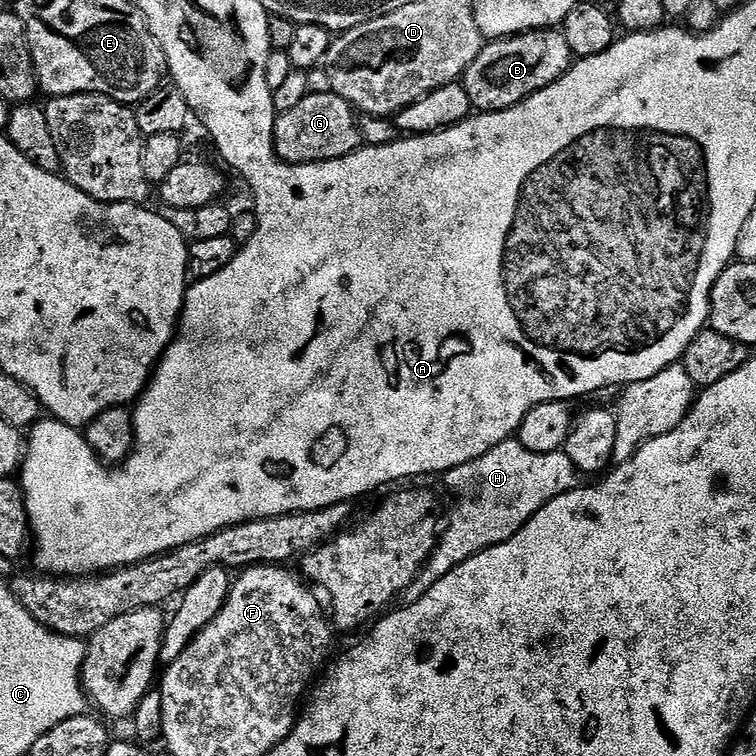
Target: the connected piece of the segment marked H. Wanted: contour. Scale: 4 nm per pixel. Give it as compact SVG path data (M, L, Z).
M516 438L502 441L498 446L494 446L494 450L486 450L486 454L482 454L482 458L474 458L474 462L454 466L449 472L443 473L442 480L450 491L465 492L468 496L462 497L457 502L452 517L446 520L446 527L439 533L436 551L416 575L413 584L404 591L403 599L411 602L422 598L430 590L430 586L434 586L434 582L446 578L450 570L462 566L462 562L474 558L474 554L514 538L514 534L518 534L518 530L522 530L522 526L526 526L526 522L530 522L530 518L534 518L534 514L538 514L538 510L542 510L546 502L577 487L578 480L576 479L578 479L578 473L574 462L570 462L565 452L561 450L550 454L534 454L534 450L526 450L526 446L522 446Z

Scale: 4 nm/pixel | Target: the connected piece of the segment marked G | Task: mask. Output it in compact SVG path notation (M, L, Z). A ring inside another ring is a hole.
M309 91L292 110L277 115L274 126L274 146L281 160L287 164L317 164L327 160L341 160L346 154L362 147L358 113L337 92Z

